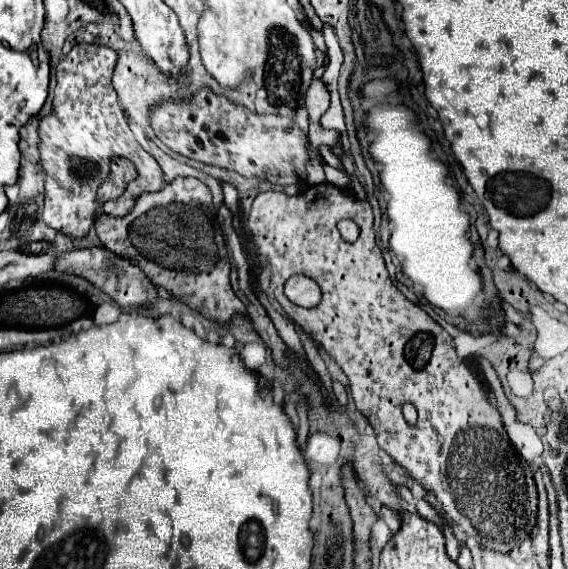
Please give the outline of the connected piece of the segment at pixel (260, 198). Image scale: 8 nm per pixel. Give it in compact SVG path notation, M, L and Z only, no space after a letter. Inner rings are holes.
M331 184L311 186L295 196L269 190L259 192L253 198L245 228L251 232L259 254L265 254L269 262L269 294L273 294L281 310L345 372L355 406L367 416L377 434L379 446L403 466L411 478L437 496L447 518L459 524L467 536L479 534L483 540L489 540L489 544L495 544L495 548L503 548L501 552L511 550L509 546L517 540L517 530L529 530L529 536L537 526L537 486L533 480L533 468L511 446L501 416L497 408L487 402L477 378L467 364L459 362L453 338L393 286L375 242L371 204L343 194ZM343 218L353 220L361 230L353 244L345 242L337 230L337 222ZM295 274L309 276L319 284L323 298L315 308L301 308L285 298L283 284ZM405 402L411 402L417 408L419 416L415 426L409 426L403 418L401 406Z

